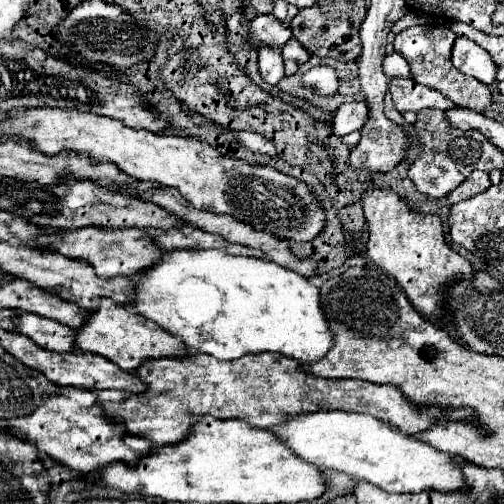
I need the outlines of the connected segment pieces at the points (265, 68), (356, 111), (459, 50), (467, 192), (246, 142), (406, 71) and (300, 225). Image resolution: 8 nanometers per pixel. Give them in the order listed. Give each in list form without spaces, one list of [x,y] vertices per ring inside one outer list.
[[[270,46],[260,48],[258,56],[260,74],[268,84],[278,84],[284,78],[284,62],[282,62],[282,50],[274,50]]]
[[[354,102],[354,104],[342,104],[336,110],[336,116],[332,120],[334,134],[336,136],[346,136],[354,130],[360,130],[366,124],[368,118],[368,106],[366,102]]]
[[[462,36],[456,38],[452,50],[452,62],[462,74],[472,76],[480,82],[492,84],[496,80],[496,64],[492,62],[490,54],[468,38]]]
[[[478,170],[474,174],[470,174],[470,178],[466,178],[466,182],[462,182],[462,186],[458,186],[456,190],[452,190],[448,194],[448,200],[452,204],[456,204],[456,202],[468,200],[468,198],[472,198],[472,196],[476,196],[476,194],[488,190],[488,188],[490,188],[490,174]]]
[[[234,132],[236,134],[236,140],[240,142],[240,146],[252,150],[252,152],[260,152],[260,154],[268,154],[268,156],[274,156],[276,154],[276,148],[270,140],[266,140],[262,134],[256,134],[256,132]]]
[[[392,52],[384,58],[384,72],[388,78],[410,78],[410,66],[398,52]]]
[[[32,108],[10,112],[4,120],[4,134],[34,140],[36,150],[42,150],[48,156],[70,150],[86,152],[92,160],[110,160],[136,180],[154,180],[178,188],[198,210],[228,214],[254,226],[254,230],[270,232],[282,240],[312,242],[326,224],[326,210],[302,180],[266,164],[248,164],[226,156],[198,138],[134,130],[120,120],[78,112],[74,108]]]

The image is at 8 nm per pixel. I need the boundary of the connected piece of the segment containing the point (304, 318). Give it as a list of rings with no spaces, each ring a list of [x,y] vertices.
[[[172,250],[172,252],[164,252],[162,254],[162,260],[158,266],[154,266],[152,270],[144,270],[142,274],[136,276],[138,284],[136,284],[136,302],[132,304],[132,308],[142,314],[144,318],[156,322],[158,326],[162,326],[164,330],[168,330],[170,334],[174,336],[180,336],[184,340],[184,344],[188,348],[192,348],[190,352],[198,352],[198,354],[210,354],[218,360],[236,360],[236,358],[242,358],[246,354],[260,354],[260,352],[278,352],[282,356],[288,356],[288,358],[296,358],[300,360],[302,364],[312,364],[312,362],[318,362],[322,360],[322,356],[328,354],[328,350],[332,348],[334,344],[334,334],[328,326],[328,320],[324,316],[324,310],[320,306],[320,288],[310,284],[308,278],[288,270],[288,268],[282,268],[278,266],[276,262],[270,262],[270,260],[262,260],[262,258],[244,258],[244,256],[232,256],[232,254],[226,254],[224,250]]]

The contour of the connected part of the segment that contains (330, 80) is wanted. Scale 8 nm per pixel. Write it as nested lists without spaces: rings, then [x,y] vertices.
[[[314,66],[310,68],[304,78],[304,86],[314,88],[316,94],[320,96],[332,96],[338,90],[338,76],[330,66]]]

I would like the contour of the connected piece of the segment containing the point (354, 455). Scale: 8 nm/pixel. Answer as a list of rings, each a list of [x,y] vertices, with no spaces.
[[[316,412],[302,414],[274,426],[274,434],[286,442],[294,454],[316,464],[318,468],[338,470],[366,480],[386,492],[418,494],[418,492],[458,492],[464,490],[462,462],[430,444],[406,436],[390,424],[356,412]]]

